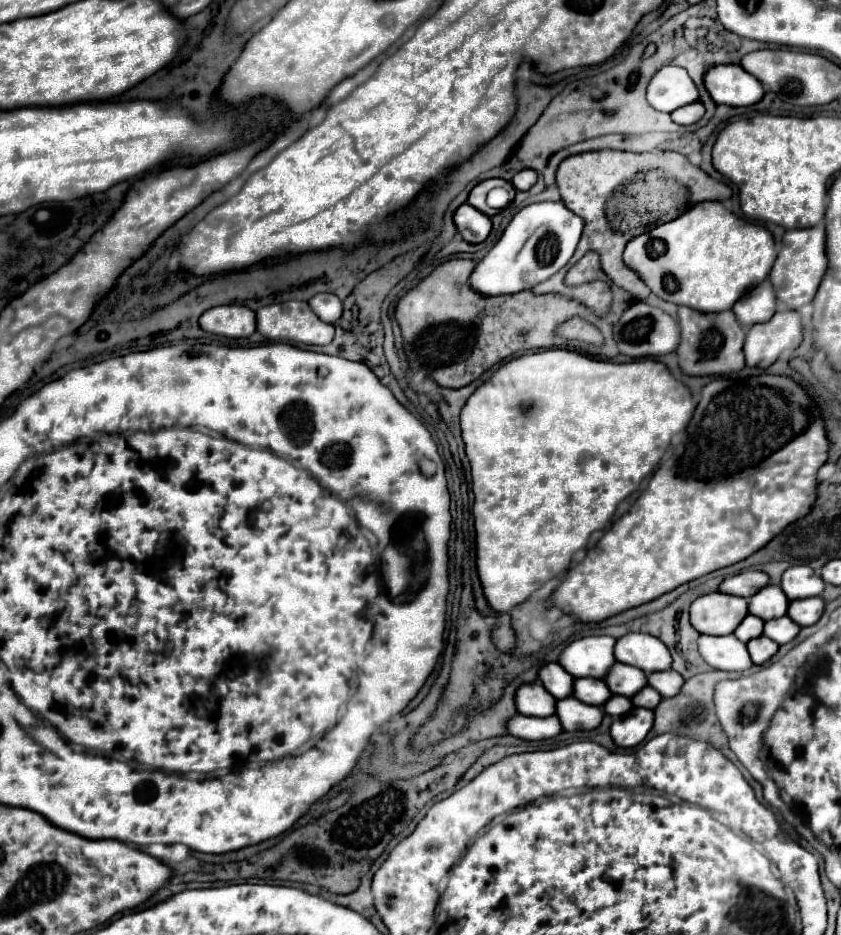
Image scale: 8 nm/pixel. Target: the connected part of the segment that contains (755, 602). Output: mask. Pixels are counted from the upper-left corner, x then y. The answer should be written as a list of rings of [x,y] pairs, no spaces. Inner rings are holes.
[[[771,583],[749,599],[749,613],[761,617],[763,621],[787,615],[787,607],[789,607],[787,595],[783,595],[783,589],[779,585]]]

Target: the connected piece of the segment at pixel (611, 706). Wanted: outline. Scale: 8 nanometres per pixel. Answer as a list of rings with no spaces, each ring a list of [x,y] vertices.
[[[611,695],[611,699],[607,699],[607,703],[603,705],[603,711],[611,717],[621,717],[625,713],[631,711],[631,701],[627,697],[621,697],[621,695]]]

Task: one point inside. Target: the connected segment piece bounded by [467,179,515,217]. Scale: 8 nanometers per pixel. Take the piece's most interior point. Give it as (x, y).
(477, 198)

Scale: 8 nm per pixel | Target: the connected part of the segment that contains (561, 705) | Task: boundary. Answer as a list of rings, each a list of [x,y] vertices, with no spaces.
[[[575,697],[559,699],[555,703],[555,715],[559,717],[559,723],[563,731],[589,731],[599,727],[603,719],[601,707],[593,707],[587,703],[581,703]]]

